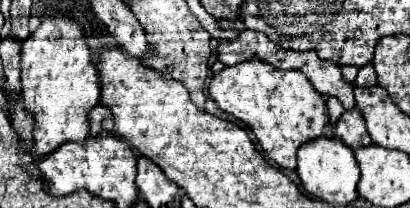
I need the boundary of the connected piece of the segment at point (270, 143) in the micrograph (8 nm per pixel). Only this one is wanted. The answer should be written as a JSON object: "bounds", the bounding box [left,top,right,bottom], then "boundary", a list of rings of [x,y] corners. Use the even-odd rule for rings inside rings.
{"bounds":[210,60,328,170],"boundary":[[[262,60],[226,66],[222,72],[214,74],[210,82],[210,96],[224,112],[250,126],[262,150],[280,168],[288,170],[296,168],[296,150],[302,144],[324,136],[324,126],[328,124],[326,96],[318,94],[302,72],[276,70]]]}

